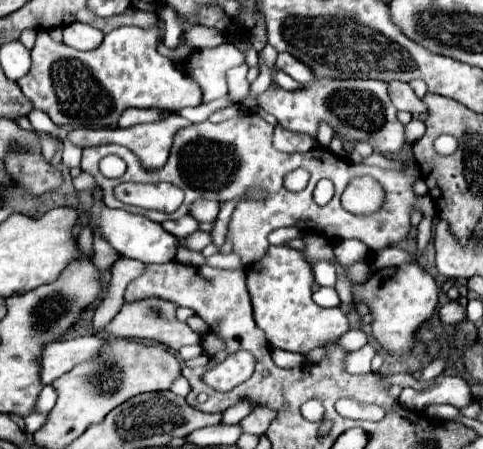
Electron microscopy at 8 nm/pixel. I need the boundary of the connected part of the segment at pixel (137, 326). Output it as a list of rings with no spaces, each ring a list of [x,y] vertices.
[[[146,297],[132,303],[124,303],[120,313],[102,329],[106,337],[120,337],[120,339],[152,339],[158,341],[172,351],[178,351],[182,345],[196,345],[200,343],[200,335],[196,335],[186,323],[176,319],[178,305],[160,297]]]

